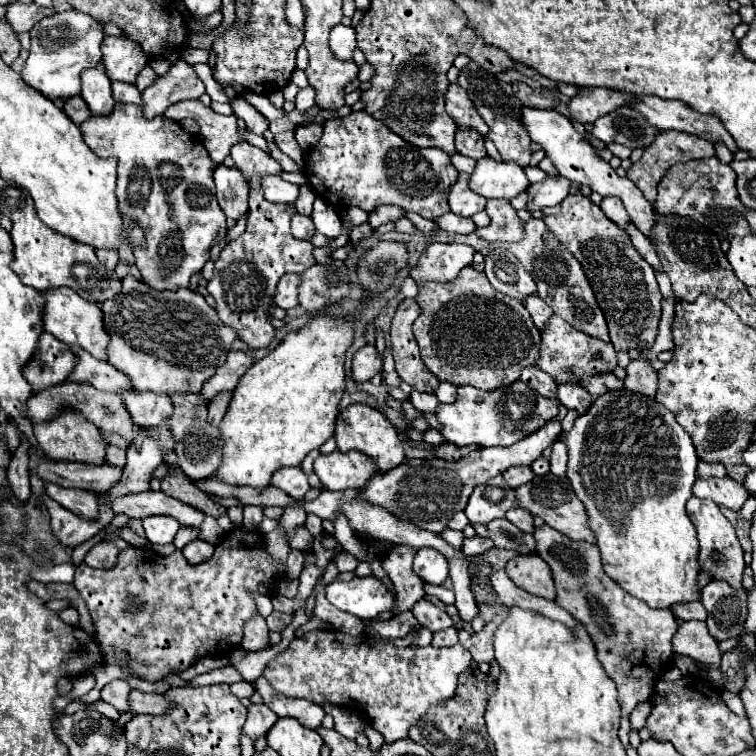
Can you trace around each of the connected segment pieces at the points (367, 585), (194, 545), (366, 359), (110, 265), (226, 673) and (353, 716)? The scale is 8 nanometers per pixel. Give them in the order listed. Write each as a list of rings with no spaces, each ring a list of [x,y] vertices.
[[[374,575],[352,581],[334,581],[326,585],[326,599],[340,611],[352,613],[360,619],[374,619],[392,609],[392,593]]]
[[[196,539],[196,541],[188,543],[188,545],[182,549],[182,553],[184,553],[184,557],[188,559],[188,563],[204,563],[206,559],[212,557],[214,545]]]
[[[364,345],[354,353],[352,359],[352,377],[356,383],[370,381],[382,369],[382,357],[378,355],[374,345]]]
[[[98,249],[96,255],[100,255],[100,261],[104,263],[106,271],[114,271],[114,267],[118,265],[118,253],[114,251],[106,251],[106,249]]]
[[[226,665],[226,667],[220,667],[220,669],[214,669],[214,671],[208,671],[208,673],[204,673],[204,675],[198,675],[198,677],[194,677],[192,681],[188,681],[188,687],[200,687],[200,685],[216,685],[216,683],[228,683],[228,685],[232,685],[232,683],[236,683],[236,681],[240,681],[240,673],[234,669],[234,667],[230,667],[230,665]]]
[[[326,703],[324,711],[334,717],[334,729],[346,739],[356,739],[358,733],[364,733],[364,719],[358,713],[346,711],[346,707],[336,707],[332,703]]]

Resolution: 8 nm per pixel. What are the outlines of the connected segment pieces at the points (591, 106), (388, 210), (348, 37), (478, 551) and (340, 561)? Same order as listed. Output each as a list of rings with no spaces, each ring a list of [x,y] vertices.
[[[582,87],[568,103],[570,119],[580,123],[594,123],[600,115],[614,111],[630,101],[628,93],[620,93],[606,87]]]
[[[382,205],[382,207],[378,207],[378,209],[374,209],[372,213],[370,213],[370,219],[368,219],[368,223],[376,229],[376,227],[380,227],[382,223],[388,223],[388,221],[394,221],[394,219],[398,219],[398,217],[404,217],[404,209],[400,209],[400,207],[392,207],[392,205]]]
[[[344,25],[332,27],[332,31],[330,31],[330,49],[338,59],[352,61],[354,49],[356,49],[354,27],[344,27]]]
[[[472,537],[472,539],[464,539],[464,545],[462,545],[462,551],[472,557],[472,555],[482,555],[486,551],[490,551],[494,547],[494,543],[490,539],[482,539],[482,537]]]
[[[345,551],[336,553],[332,560],[336,563],[340,573],[352,572],[359,564],[359,561],[353,555]]]

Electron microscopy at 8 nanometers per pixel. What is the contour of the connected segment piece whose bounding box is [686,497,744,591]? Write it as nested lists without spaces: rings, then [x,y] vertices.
[[[692,497],[686,505],[688,509],[688,517],[694,523],[696,531],[698,531],[698,541],[700,541],[700,553],[698,553],[698,563],[700,569],[704,573],[708,573],[710,579],[720,579],[726,581],[732,589],[742,591],[742,573],[744,573],[744,561],[742,561],[742,547],[740,541],[734,533],[734,527],[730,525],[730,521],[722,515],[720,507],[710,501],[710,499],[698,499]]]

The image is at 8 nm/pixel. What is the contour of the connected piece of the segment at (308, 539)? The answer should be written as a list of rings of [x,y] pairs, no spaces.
[[[298,526],[289,540],[292,549],[306,551],[308,546],[313,542],[313,537],[305,526]]]

